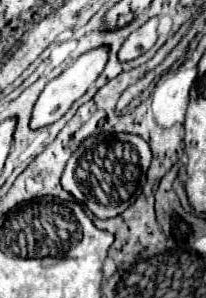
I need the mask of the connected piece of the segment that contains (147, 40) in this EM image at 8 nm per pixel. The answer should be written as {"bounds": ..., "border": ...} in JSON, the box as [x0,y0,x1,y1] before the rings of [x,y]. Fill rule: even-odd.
{"bounds":[118,16,158,62],"border":[[[158,16],[150,18],[144,26],[140,26],[136,32],[132,32],[128,36],[128,40],[124,42],[124,46],[120,48],[118,52],[118,58],[120,62],[126,62],[126,60],[132,60],[132,58],[138,58],[140,54],[144,54],[146,50],[150,50],[158,38]]]}

